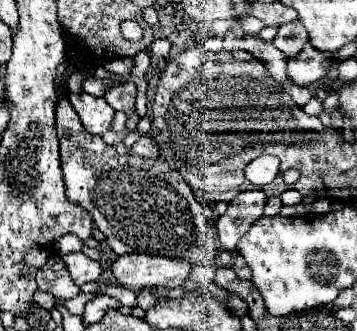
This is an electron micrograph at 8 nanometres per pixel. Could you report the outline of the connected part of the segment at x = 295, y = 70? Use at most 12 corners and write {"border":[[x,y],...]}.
{"border":[[306,43],[288,61],[288,79],[310,85],[326,75],[334,61]]}

